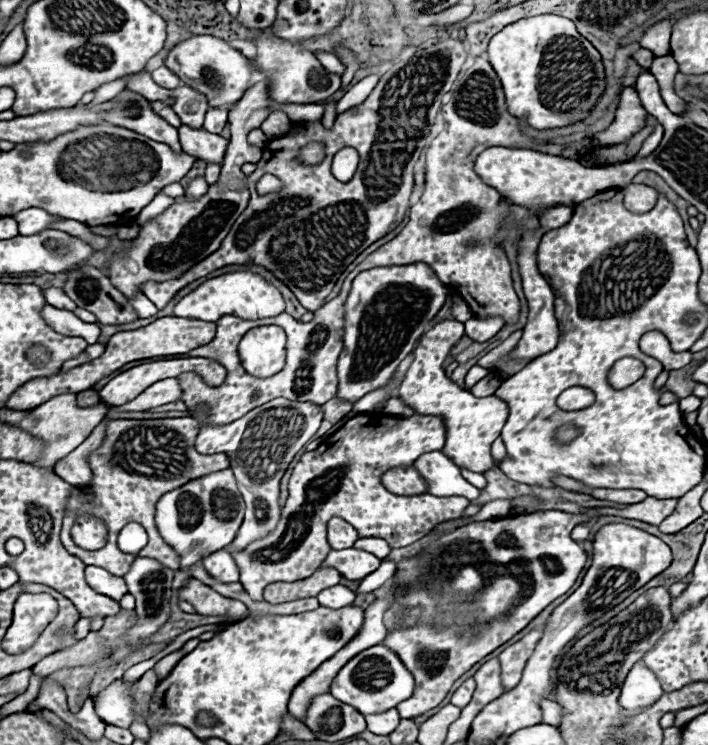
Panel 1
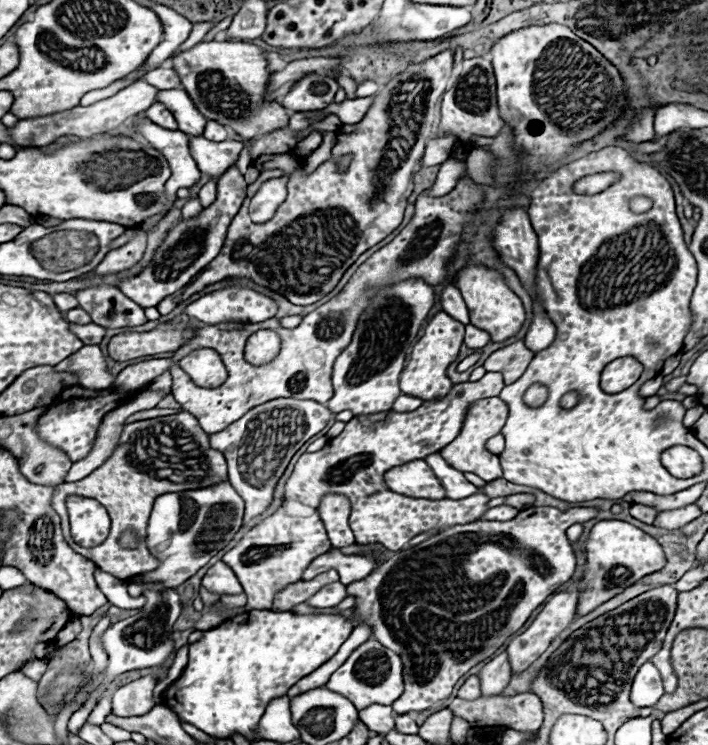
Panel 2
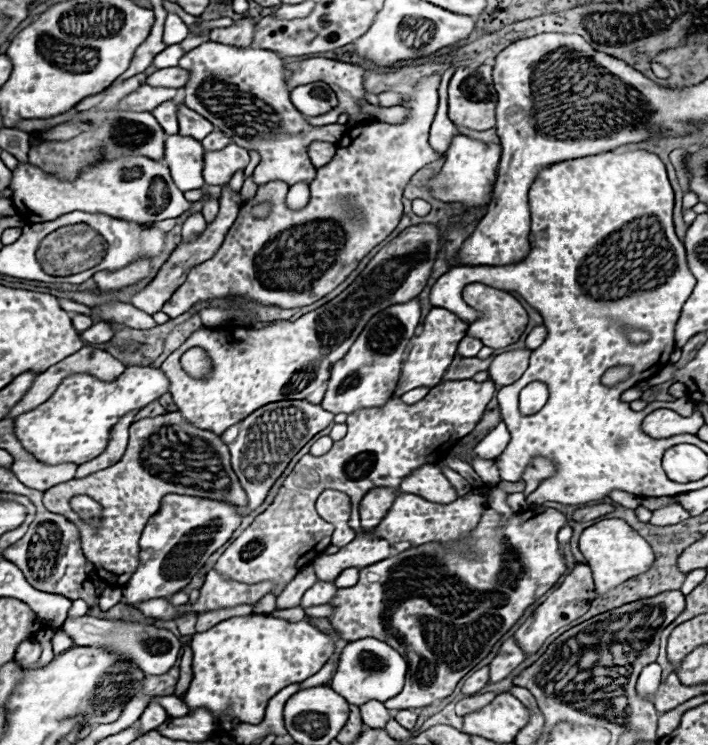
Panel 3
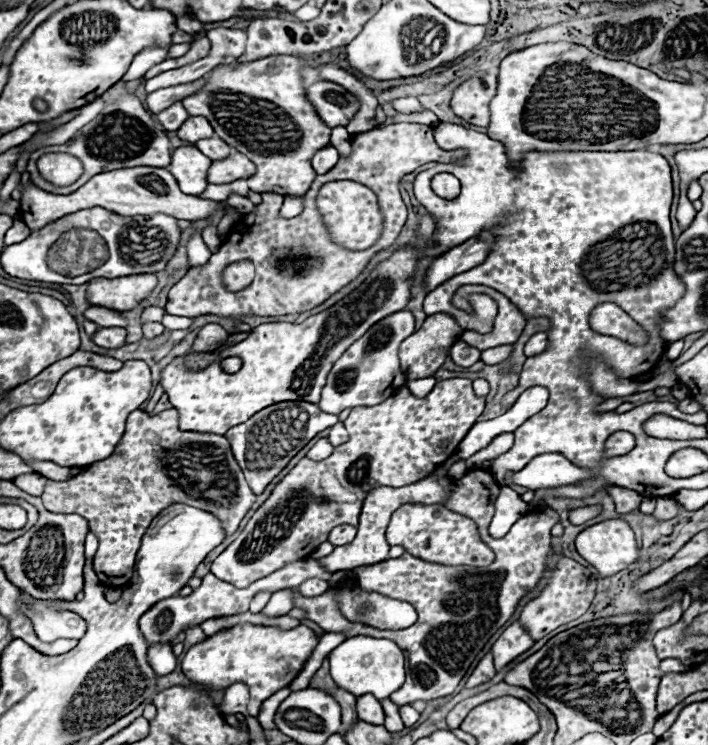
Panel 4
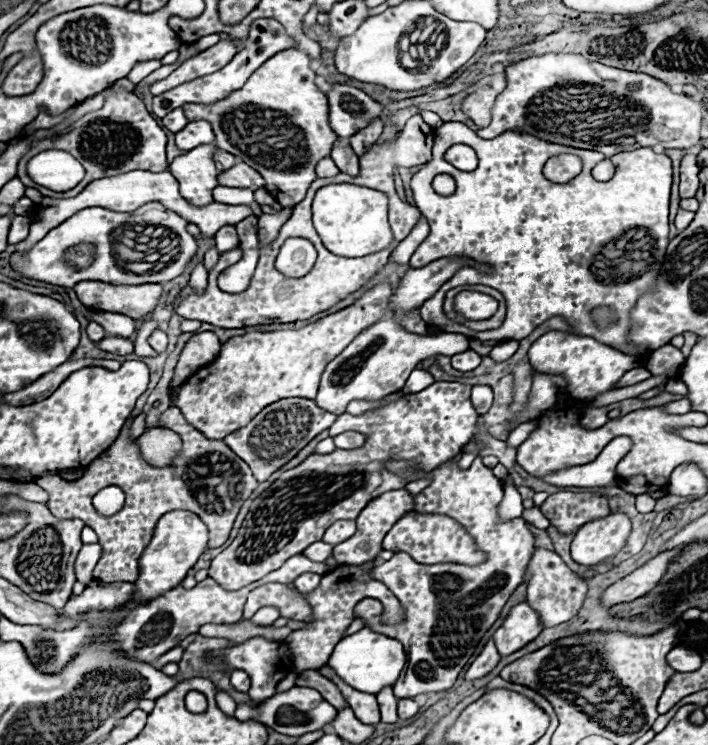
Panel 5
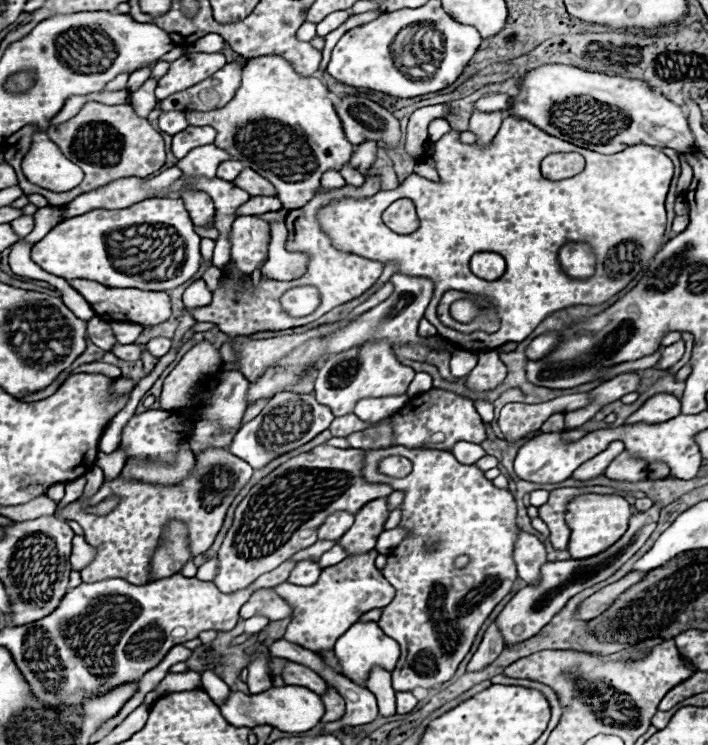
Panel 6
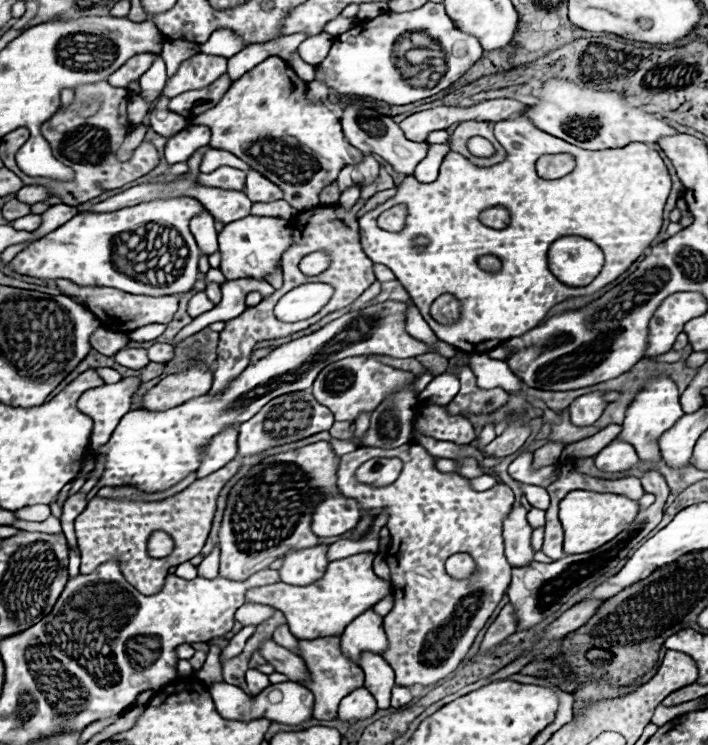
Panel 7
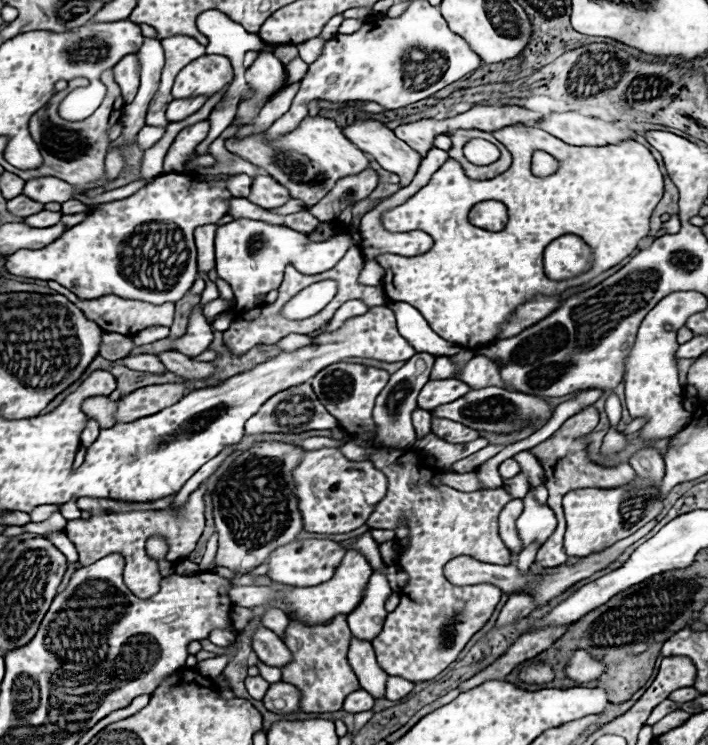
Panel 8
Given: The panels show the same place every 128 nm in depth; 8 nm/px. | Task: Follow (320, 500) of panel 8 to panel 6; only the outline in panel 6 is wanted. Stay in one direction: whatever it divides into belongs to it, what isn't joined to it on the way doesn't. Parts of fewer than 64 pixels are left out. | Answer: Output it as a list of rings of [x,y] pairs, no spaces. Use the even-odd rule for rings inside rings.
[[[388,456],[388,458],[380,460],[380,464],[378,464],[378,472],[386,474],[390,478],[402,478],[410,470],[412,470],[412,462],[402,456]],[[334,512],[320,524],[318,538],[338,542],[338,538],[342,534],[346,534],[346,530],[352,526],[352,522],[354,522],[354,514],[350,514],[350,512]]]

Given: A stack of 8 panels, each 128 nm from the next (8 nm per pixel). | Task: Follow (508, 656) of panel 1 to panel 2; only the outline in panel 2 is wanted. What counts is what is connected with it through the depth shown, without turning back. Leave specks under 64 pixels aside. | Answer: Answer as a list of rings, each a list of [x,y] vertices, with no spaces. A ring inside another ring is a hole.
[[[576,580],[576,582],[570,584],[566,590],[552,594],[552,598],[544,604],[542,612],[534,618],[534,622],[532,622],[520,636],[516,636],[516,638],[508,644],[508,650],[506,650],[506,652],[508,652],[508,656],[510,656],[512,672],[514,672],[514,674],[526,670],[526,668],[548,648],[548,644],[574,620],[576,610],[578,610],[580,590],[582,590],[582,580]]]

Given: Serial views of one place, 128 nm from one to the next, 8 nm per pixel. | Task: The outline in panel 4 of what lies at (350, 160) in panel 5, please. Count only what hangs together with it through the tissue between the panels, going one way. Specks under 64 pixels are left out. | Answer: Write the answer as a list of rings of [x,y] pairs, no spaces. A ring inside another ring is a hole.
[[[334,128],[332,130],[332,142],[330,142],[340,156],[350,156],[352,146],[350,146],[350,134],[346,132],[346,128]]]

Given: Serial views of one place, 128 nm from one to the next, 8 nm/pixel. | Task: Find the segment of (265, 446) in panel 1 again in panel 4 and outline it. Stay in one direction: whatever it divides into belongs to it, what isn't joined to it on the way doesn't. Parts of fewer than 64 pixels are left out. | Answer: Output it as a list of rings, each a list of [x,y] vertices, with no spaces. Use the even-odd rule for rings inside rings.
[[[298,400],[286,404],[272,404],[270,408],[262,408],[262,412],[254,414],[246,424],[238,424],[226,432],[230,440],[234,458],[238,460],[244,476],[254,494],[262,494],[262,490],[270,484],[274,476],[322,430],[332,428],[338,422],[338,416],[322,412],[316,404],[302,404]]]

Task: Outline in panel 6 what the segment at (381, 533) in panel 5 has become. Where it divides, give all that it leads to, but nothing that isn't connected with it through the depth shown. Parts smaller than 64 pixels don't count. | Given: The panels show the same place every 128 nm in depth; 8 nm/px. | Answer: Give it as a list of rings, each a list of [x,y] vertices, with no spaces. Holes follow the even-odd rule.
[[[376,498],[362,506],[362,510],[356,514],[356,522],[352,528],[338,540],[340,546],[346,548],[348,554],[368,552],[376,546],[376,540],[380,532],[384,530],[384,522],[388,518],[388,504],[386,498]]]

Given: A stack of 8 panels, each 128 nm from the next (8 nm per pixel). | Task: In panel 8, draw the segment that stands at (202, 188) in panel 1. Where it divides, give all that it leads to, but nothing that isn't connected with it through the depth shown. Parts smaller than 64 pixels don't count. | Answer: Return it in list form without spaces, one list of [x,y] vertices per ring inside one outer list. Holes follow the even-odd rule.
[[[196,308],[190,316],[188,332],[182,338],[172,342],[172,350],[180,352],[180,354],[186,354],[190,358],[196,358],[204,350],[208,350],[210,342],[212,342],[212,326],[206,324],[206,320],[202,316],[202,310]]]

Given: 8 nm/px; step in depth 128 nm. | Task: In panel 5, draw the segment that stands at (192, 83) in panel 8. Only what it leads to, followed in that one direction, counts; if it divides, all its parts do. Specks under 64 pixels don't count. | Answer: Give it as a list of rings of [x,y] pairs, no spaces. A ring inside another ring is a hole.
[[[220,40],[220,44],[216,44],[214,48],[208,48],[206,52],[200,52],[192,58],[188,58],[186,62],[182,62],[168,78],[158,80],[150,86],[150,92],[154,96],[160,96],[162,92],[168,92],[180,84],[186,84],[190,80],[208,76],[212,72],[218,72],[220,68],[224,68],[236,54],[236,42],[234,40]]]

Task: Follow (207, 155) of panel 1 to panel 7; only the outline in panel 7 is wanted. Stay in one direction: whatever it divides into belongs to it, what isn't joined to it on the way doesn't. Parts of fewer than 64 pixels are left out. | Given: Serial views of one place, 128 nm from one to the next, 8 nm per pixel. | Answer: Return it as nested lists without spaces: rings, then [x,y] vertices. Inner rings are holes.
[[[250,170],[248,178],[246,178],[246,186],[244,186],[246,196],[252,202],[270,202],[270,200],[282,200],[282,190],[272,184],[270,180],[266,180],[260,172]]]

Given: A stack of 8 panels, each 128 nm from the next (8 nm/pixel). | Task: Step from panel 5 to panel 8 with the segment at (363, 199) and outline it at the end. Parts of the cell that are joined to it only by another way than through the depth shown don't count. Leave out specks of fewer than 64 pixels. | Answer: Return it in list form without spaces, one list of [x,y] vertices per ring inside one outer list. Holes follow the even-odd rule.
[[[506,126],[496,130],[494,136],[510,150],[512,166],[492,180],[468,180],[464,176],[462,166],[456,160],[446,160],[430,178],[430,182],[420,188],[412,198],[404,204],[388,210],[382,216],[382,224],[388,232],[406,232],[406,230],[422,230],[434,238],[434,246],[414,258],[406,258],[408,266],[416,266],[416,278],[408,278],[410,268],[396,268],[398,274],[406,276],[406,282],[384,282],[384,290],[394,302],[408,302],[422,312],[428,320],[430,328],[442,338],[456,342],[464,348],[478,348],[478,344],[488,344],[496,338],[498,324],[510,318],[510,312],[536,294],[560,294],[572,286],[580,286],[604,270],[622,262],[628,254],[632,254],[638,242],[648,236],[650,216],[664,194],[664,176],[660,172],[658,162],[650,154],[650,150],[634,140],[622,140],[618,144],[606,146],[570,146],[558,140],[556,136],[528,126]],[[544,150],[552,154],[560,166],[554,174],[546,178],[538,178],[530,172],[530,152]],[[482,200],[500,200],[508,208],[508,224],[500,232],[486,232],[468,222],[468,212],[474,204]],[[578,234],[594,252],[594,266],[590,266],[584,274],[566,278],[566,280],[550,280],[544,274],[542,252],[544,248],[558,236]]]

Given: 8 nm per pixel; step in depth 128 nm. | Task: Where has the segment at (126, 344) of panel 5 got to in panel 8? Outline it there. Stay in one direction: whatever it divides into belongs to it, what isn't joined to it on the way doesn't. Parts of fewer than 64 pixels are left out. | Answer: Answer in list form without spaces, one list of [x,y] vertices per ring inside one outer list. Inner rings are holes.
[[[140,354],[140,356],[128,356],[126,360],[120,360],[124,366],[132,368],[132,370],[140,370],[140,372],[148,372],[148,374],[164,374],[166,368],[164,364],[158,360],[158,356],[150,356],[150,354]]]

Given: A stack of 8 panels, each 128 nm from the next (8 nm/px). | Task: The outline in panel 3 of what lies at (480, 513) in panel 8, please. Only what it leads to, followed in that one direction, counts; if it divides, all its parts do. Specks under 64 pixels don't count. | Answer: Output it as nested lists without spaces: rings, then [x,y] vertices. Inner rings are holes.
[[[492,508],[482,510],[482,518],[478,530],[468,536],[468,544],[476,546],[478,554],[474,560],[452,554],[442,546],[418,546],[396,556],[390,556],[378,564],[370,564],[360,568],[360,578],[354,588],[338,588],[334,600],[328,604],[334,608],[334,614],[328,616],[334,632],[350,642],[360,638],[378,638],[390,644],[394,650],[418,656],[406,656],[408,672],[404,690],[386,700],[386,708],[390,710],[408,710],[408,708],[424,708],[434,700],[442,700],[450,696],[458,684],[458,680],[468,674],[482,658],[488,656],[490,648],[516,624],[516,620],[524,614],[524,610],[540,598],[546,590],[550,590],[556,580],[566,572],[566,564],[562,554],[558,552],[558,530],[568,522],[568,518],[554,510],[546,508],[542,514],[532,518],[532,510],[520,512],[512,516],[504,530],[498,530],[500,516]],[[272,594],[264,596],[258,600],[258,604],[254,606],[256,614],[270,614],[276,609],[276,597]]]

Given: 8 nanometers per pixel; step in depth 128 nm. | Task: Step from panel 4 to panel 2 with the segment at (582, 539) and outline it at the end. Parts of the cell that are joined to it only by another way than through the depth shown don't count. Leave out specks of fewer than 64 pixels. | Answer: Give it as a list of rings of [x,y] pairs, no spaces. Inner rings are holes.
[[[622,520],[596,522],[586,538],[586,556],[588,572],[584,574],[584,590],[580,592],[578,616],[592,612],[596,606],[610,600],[610,596],[616,596],[618,592],[634,584],[634,580],[640,580],[642,576],[648,576],[650,572],[656,572],[666,564],[662,546],[640,528]]]

